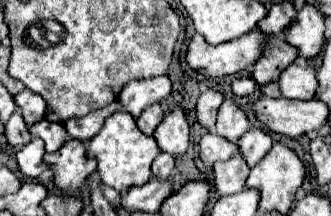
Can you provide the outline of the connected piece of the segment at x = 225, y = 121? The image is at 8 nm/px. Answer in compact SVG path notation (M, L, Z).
M225 100L217 114L215 132L229 142L237 142L247 130L249 130L249 120L245 112L233 100Z

